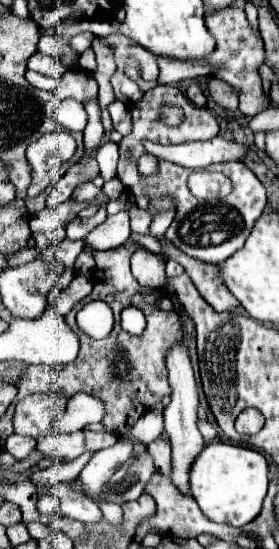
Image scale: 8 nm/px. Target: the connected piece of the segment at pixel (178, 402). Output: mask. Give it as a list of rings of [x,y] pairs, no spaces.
[[[184,342],[174,344],[168,354],[166,354],[166,368],[168,368],[168,380],[170,380],[170,388],[172,388],[172,402],[168,408],[164,408],[164,424],[166,424],[166,432],[172,444],[172,482],[174,486],[190,496],[190,462],[194,462],[194,458],[198,458],[198,454],[202,452],[204,438],[198,430],[198,418],[196,418],[196,410],[198,410],[198,392],[196,392],[196,380],[194,380],[194,370],[190,364],[190,354]]]

